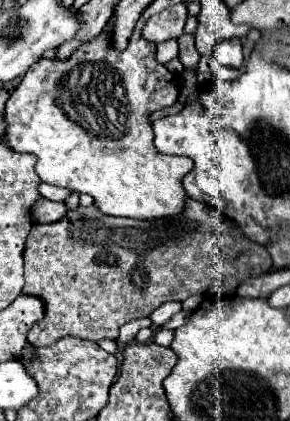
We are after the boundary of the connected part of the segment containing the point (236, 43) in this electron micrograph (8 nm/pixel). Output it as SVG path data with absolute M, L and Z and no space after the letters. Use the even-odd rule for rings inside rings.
M228 39L228 41L220 41L214 49L214 57L224 65L224 67L232 67L238 69L244 63L244 47L240 39Z

